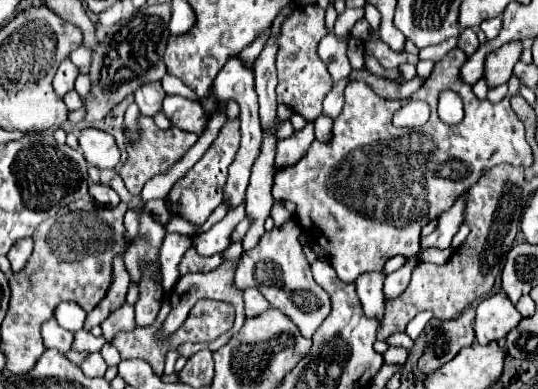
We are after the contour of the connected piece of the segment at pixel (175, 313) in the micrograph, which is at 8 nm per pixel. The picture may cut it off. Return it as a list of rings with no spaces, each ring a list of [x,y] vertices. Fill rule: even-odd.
[[[224,262],[222,266],[218,266],[216,270],[212,270],[212,272],[208,273],[188,273],[178,280],[176,285],[174,286],[174,292],[170,294],[170,305],[171,310],[166,318],[166,322],[164,322],[164,328],[162,328],[162,336],[160,338],[168,338],[170,334],[174,334],[180,326],[182,326],[182,322],[188,318],[190,310],[194,307],[194,305],[201,299],[212,299],[217,301],[228,302],[228,304],[232,304],[234,306],[234,310],[236,310],[236,322],[234,322],[234,326],[226,332],[226,334],[222,334],[220,338],[216,338],[216,340],[212,340],[212,342],[202,342],[202,344],[182,344],[180,348],[178,348],[178,352],[184,356],[184,358],[190,358],[190,356],[194,356],[198,350],[202,350],[202,348],[208,348],[208,350],[218,350],[220,346],[224,346],[240,328],[242,328],[242,324],[244,324],[244,320],[246,320],[246,316],[244,316],[244,302],[242,302],[242,292],[240,290],[236,290],[234,288],[234,266],[236,266],[236,262]]]

